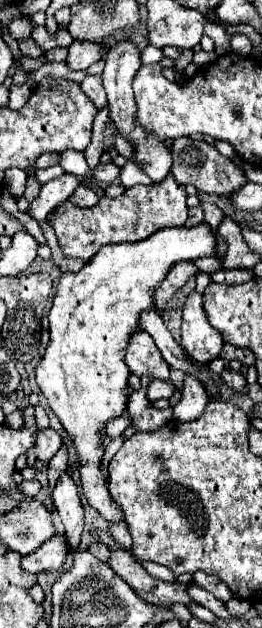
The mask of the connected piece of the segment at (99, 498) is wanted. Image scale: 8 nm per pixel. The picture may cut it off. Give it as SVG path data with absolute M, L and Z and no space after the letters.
M201 223L197 227L177 227L177 229L161 229L153 233L151 237L137 241L137 243L117 243L117 245L105 245L89 259L81 271L77 273L63 273L57 285L57 293L53 299L53 307L49 311L49 335L51 341L47 345L47 351L37 365L37 385L41 393L45 395L49 407L59 417L63 429L69 433L69 439L75 445L77 457L79 457L79 473L84 496L91 507L95 507L103 519L109 523L123 521L123 511L111 499L107 489L107 477L101 471L101 461L105 455L103 445L103 429L109 421L121 417L127 411L127 377L129 367L125 363L125 347L129 341L129 335L133 331L139 331L139 315L147 309L153 309L153 291L159 287L161 279L169 273L169 269L177 261L193 261L199 257L213 255L217 243L211 233L211 227L207 223Z

